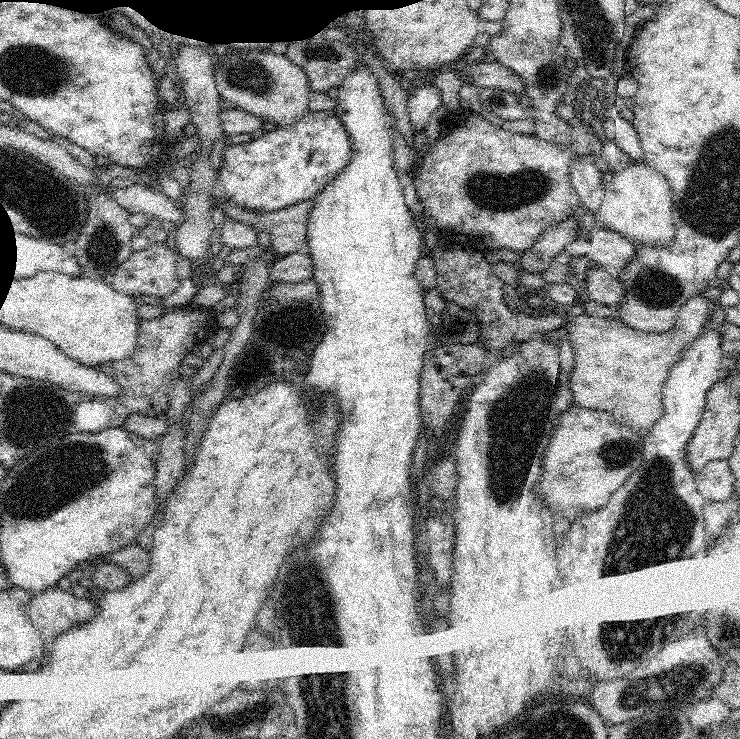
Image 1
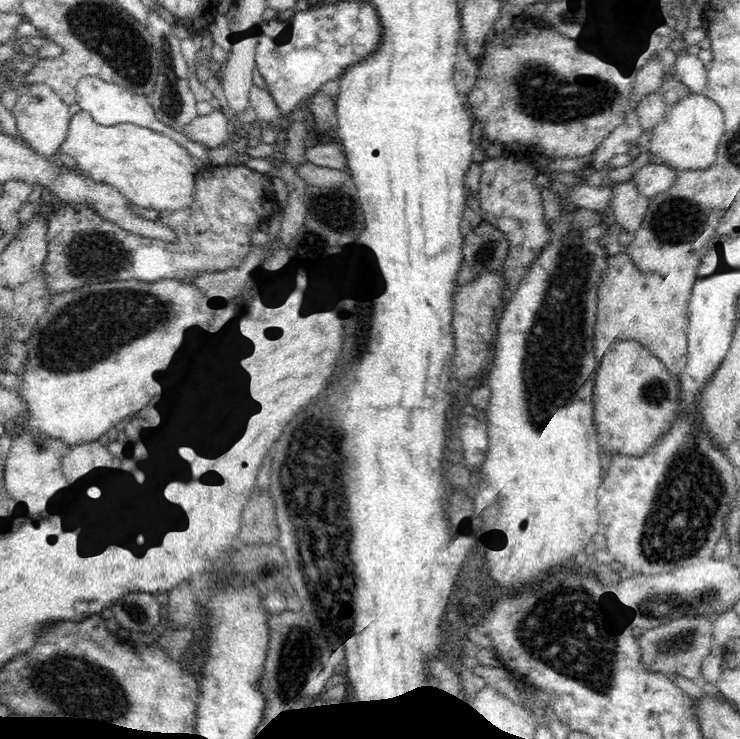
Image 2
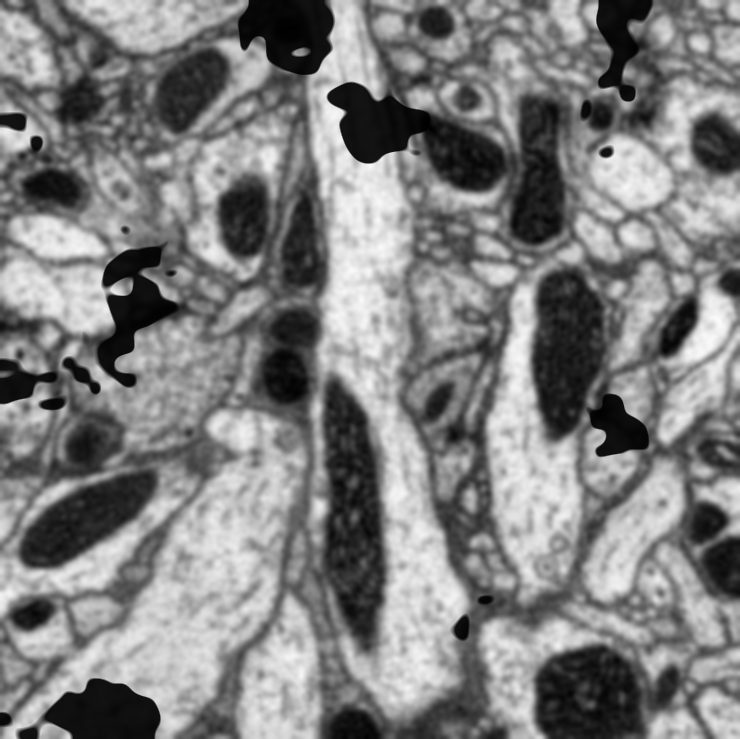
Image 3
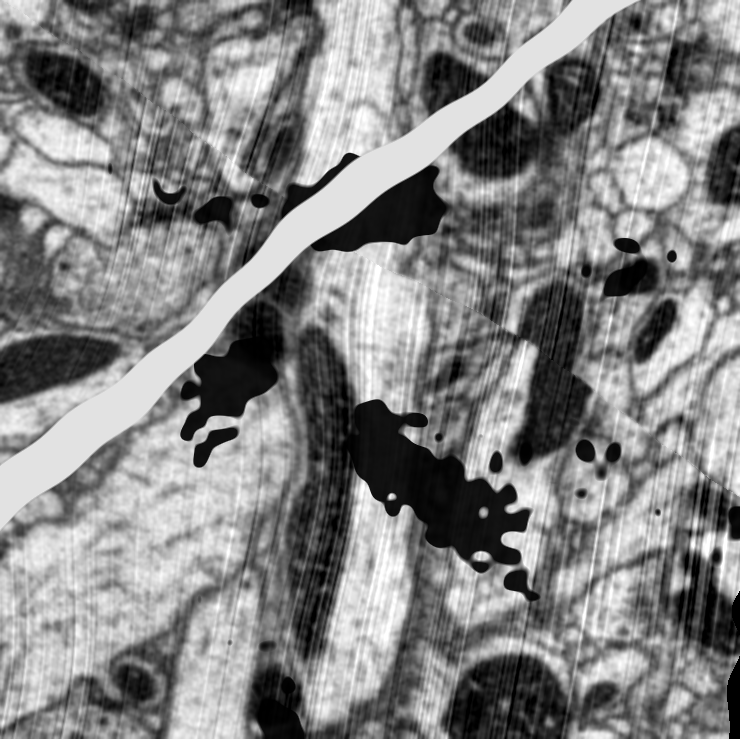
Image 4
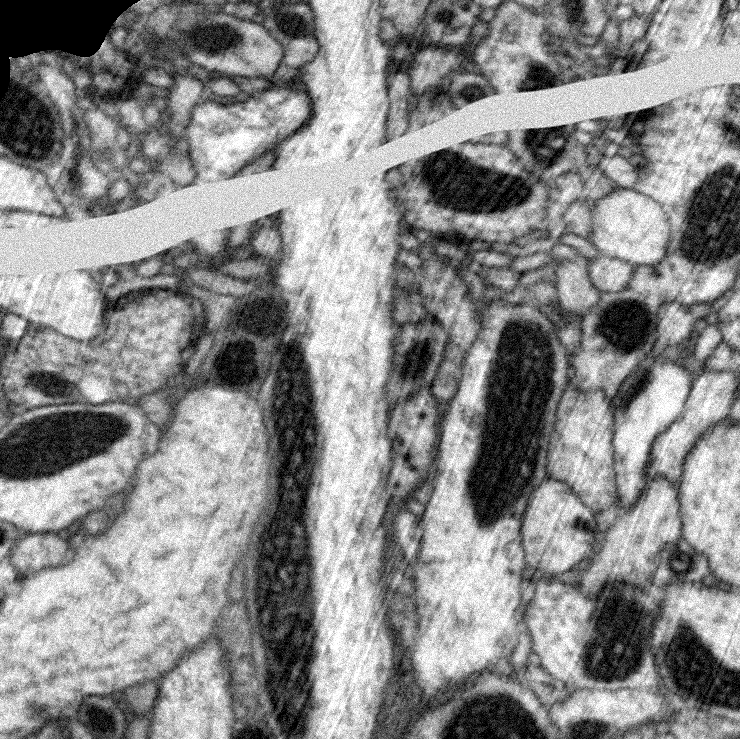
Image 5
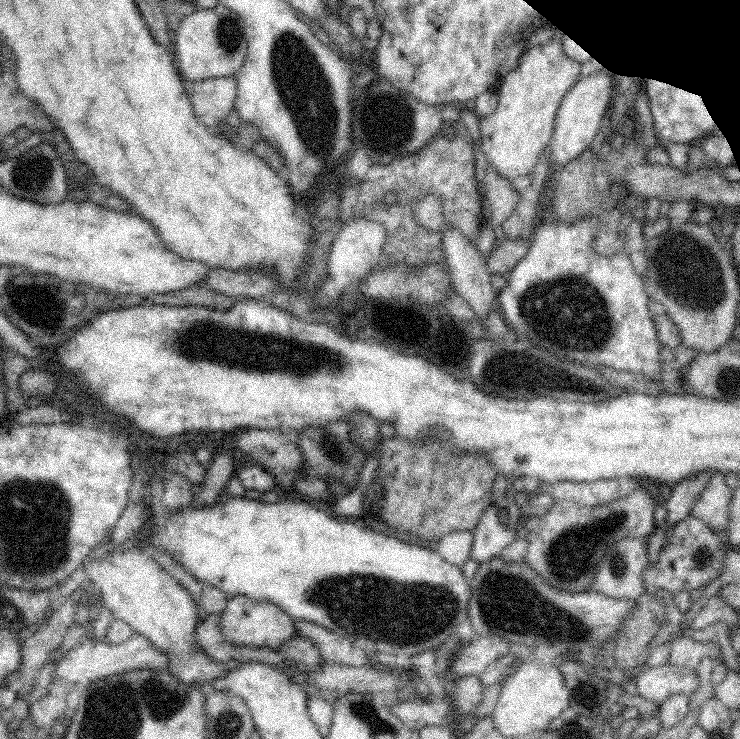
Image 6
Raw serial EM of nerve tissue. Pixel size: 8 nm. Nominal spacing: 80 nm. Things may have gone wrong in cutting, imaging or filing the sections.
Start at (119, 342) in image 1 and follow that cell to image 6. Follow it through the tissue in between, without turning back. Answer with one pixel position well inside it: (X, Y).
(514, 135)

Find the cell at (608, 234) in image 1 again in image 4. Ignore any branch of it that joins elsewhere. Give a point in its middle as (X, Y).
(632, 228)

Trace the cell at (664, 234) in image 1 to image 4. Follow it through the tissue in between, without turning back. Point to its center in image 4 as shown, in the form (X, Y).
(655, 177)

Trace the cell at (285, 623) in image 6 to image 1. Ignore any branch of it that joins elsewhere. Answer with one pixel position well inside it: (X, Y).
(594, 455)

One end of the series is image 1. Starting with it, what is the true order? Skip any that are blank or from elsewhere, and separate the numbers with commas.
1, 2, 5, 4, 3, 6

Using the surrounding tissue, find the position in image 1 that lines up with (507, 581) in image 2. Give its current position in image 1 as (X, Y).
(488, 707)

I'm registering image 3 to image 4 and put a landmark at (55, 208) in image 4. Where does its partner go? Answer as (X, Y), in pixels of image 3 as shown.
(57, 324)

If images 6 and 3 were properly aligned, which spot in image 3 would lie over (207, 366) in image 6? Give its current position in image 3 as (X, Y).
(379, 549)

